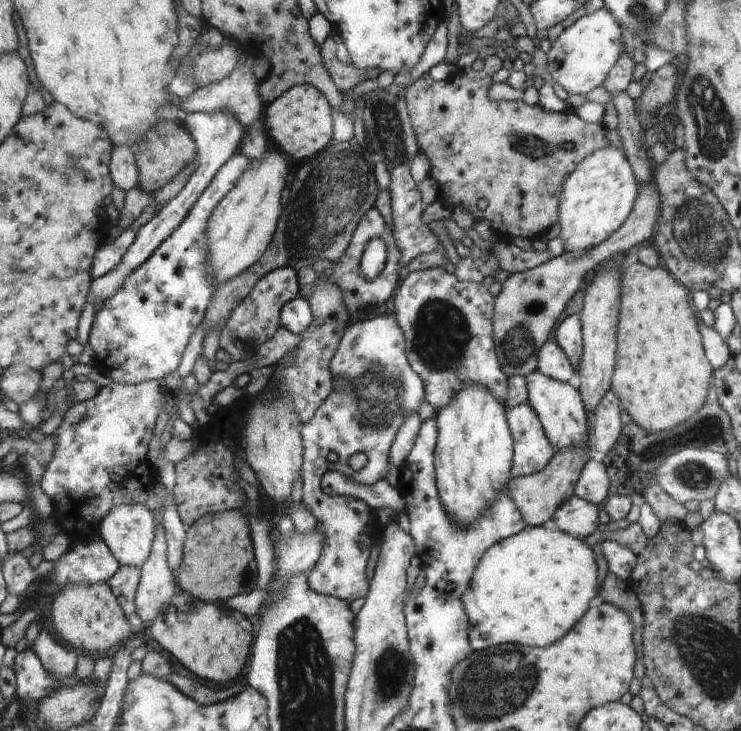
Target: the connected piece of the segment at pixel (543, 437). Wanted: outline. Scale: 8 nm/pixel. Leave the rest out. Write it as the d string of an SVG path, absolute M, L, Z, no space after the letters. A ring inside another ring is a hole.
M528 403L507 410L513 434L514 454L511 477L522 477L545 469L556 453L541 420Z

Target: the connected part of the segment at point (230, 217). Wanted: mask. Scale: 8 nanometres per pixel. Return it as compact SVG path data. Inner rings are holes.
M267 151L262 160L250 159L249 169L242 174L241 181L225 198L213 214L210 223L210 250L214 254L214 282L233 281L238 274L245 273L265 255L276 236L276 222L282 211L282 190L288 176L288 164L282 158L282 152Z

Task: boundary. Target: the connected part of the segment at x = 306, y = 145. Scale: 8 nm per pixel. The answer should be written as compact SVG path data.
M303 83L295 85L287 93L282 94L273 104L266 106L266 128L274 142L296 160L317 157L332 138L332 112L325 96L316 87Z

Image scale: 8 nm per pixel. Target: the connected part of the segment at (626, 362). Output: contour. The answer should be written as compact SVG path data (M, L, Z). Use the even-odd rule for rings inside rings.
M634 262L633 264L626 264L624 268L619 266L621 274L621 298L620 298L620 329L617 331L617 353L616 353L616 373L613 379L613 392L621 400L620 406L624 408L628 415L638 424L642 426L644 430L650 430L650 432L660 432L660 430L670 430L674 428L676 424L688 420L690 416L697 413L702 409L705 402L708 400L710 385L710 374L712 374L712 366L710 362L704 356L704 348L702 348L702 334L698 330L698 318L694 316L692 308L690 308L690 292L682 284L678 284L663 265L659 265L656 268L649 268L644 264Z

